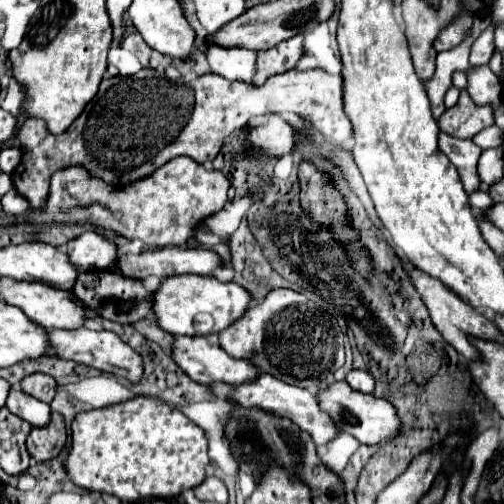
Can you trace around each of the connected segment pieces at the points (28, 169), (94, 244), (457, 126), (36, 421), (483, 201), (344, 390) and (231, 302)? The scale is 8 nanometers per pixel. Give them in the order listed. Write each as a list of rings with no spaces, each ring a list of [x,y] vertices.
[[[291,69],[289,73],[269,77],[261,87],[233,83],[213,73],[189,81],[181,79],[177,87],[175,81],[161,77],[135,79],[117,75],[103,79],[95,99],[63,135],[47,133],[45,123],[39,119],[25,119],[17,133],[23,157],[11,175],[13,185],[31,207],[41,207],[47,199],[51,175],[69,165],[85,165],[93,175],[113,185],[127,185],[127,181],[153,173],[153,169],[177,155],[189,155],[197,163],[213,161],[227,135],[265,113],[295,113],[331,143],[343,145],[353,137],[353,127],[343,111],[341,85],[341,75],[331,75],[323,69]]]
[[[83,233],[77,239],[67,243],[69,263],[79,271],[93,271],[95,269],[113,269],[113,257],[117,255],[117,247],[113,241],[97,235],[97,233]]]
[[[461,91],[461,97],[455,107],[447,109],[439,117],[439,127],[443,133],[457,137],[457,139],[471,139],[481,129],[493,125],[493,111],[491,109],[477,109],[473,105],[467,91]]]
[[[11,391],[7,407],[11,413],[25,419],[33,427],[47,427],[51,421],[51,407],[39,399],[25,395],[23,391]]]
[[[479,191],[479,193],[473,193],[471,197],[469,197],[469,201],[471,201],[471,207],[473,207],[473,213],[477,213],[479,209],[483,211],[483,209],[491,209],[495,203],[491,201],[491,197],[489,197],[489,193],[483,193],[483,191]]]
[[[333,381],[329,387],[317,393],[317,399],[319,399],[319,407],[325,413],[329,413],[329,417],[333,419],[339,431],[353,435],[363,445],[377,445],[397,435],[395,429],[399,427],[399,419],[393,405],[389,405],[389,401],[353,389],[351,385],[347,385],[347,381]]]
[[[167,277],[153,293],[153,315],[169,335],[215,335],[245,313],[251,299],[235,283],[221,283],[215,277]]]

